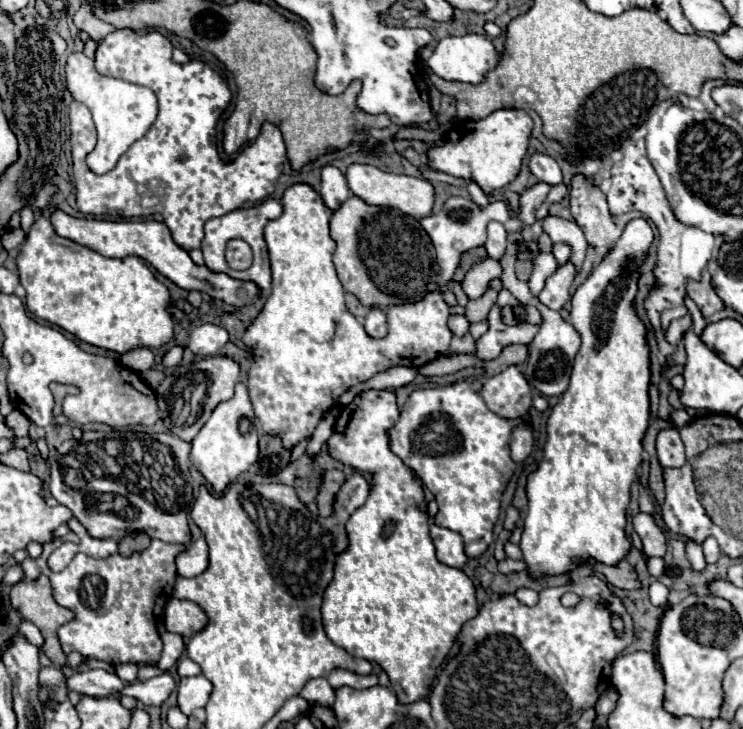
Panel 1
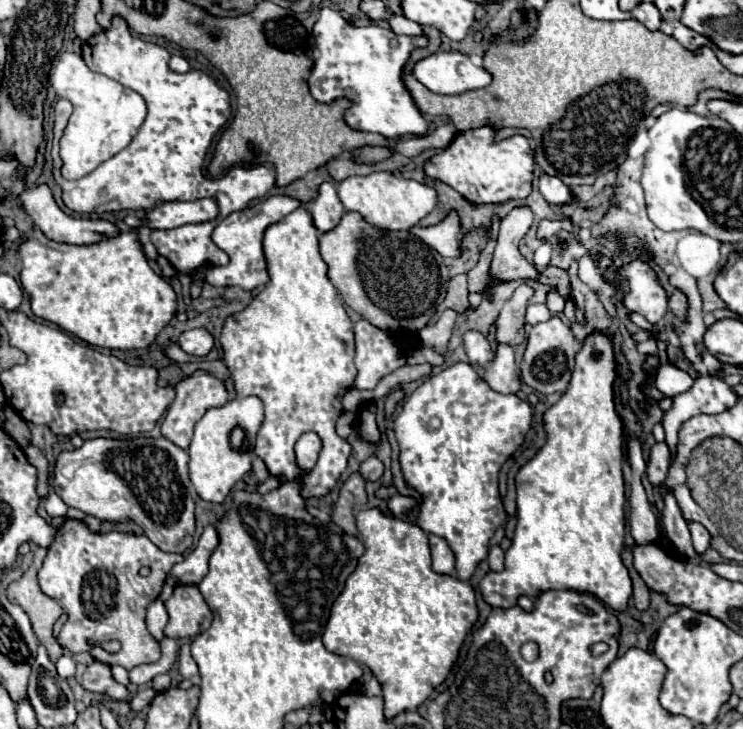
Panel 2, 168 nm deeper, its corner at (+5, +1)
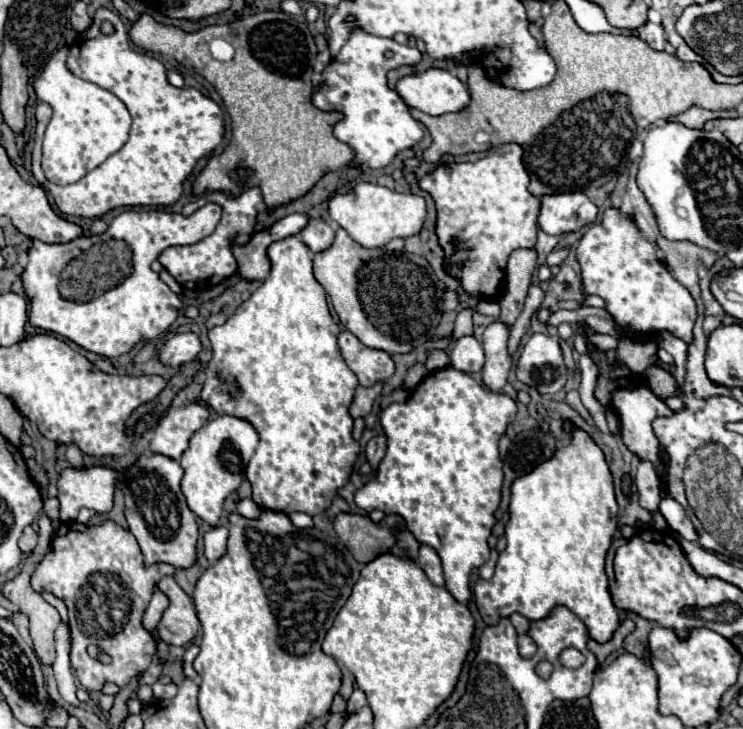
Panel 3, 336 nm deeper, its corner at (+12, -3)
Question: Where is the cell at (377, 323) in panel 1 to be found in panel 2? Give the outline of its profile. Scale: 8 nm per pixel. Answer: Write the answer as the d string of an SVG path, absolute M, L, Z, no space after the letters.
M365 319L355 323L355 365L357 365L357 389L373 389L385 375L403 367L405 353L397 343L377 327L371 327Z

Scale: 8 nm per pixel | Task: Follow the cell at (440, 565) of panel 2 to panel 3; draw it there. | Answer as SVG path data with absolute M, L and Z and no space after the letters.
M420 545L420 555L418 555L418 565L426 573L426 577L434 585L444 585L444 575L442 575L442 563L438 553L430 545Z

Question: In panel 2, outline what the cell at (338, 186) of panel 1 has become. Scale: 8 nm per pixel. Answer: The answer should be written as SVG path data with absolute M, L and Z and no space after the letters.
M323 183L319 189L319 197L311 205L311 217L313 217L315 229L319 233L331 231L333 227L337 227L343 213L345 209L337 197L335 187L331 183Z

